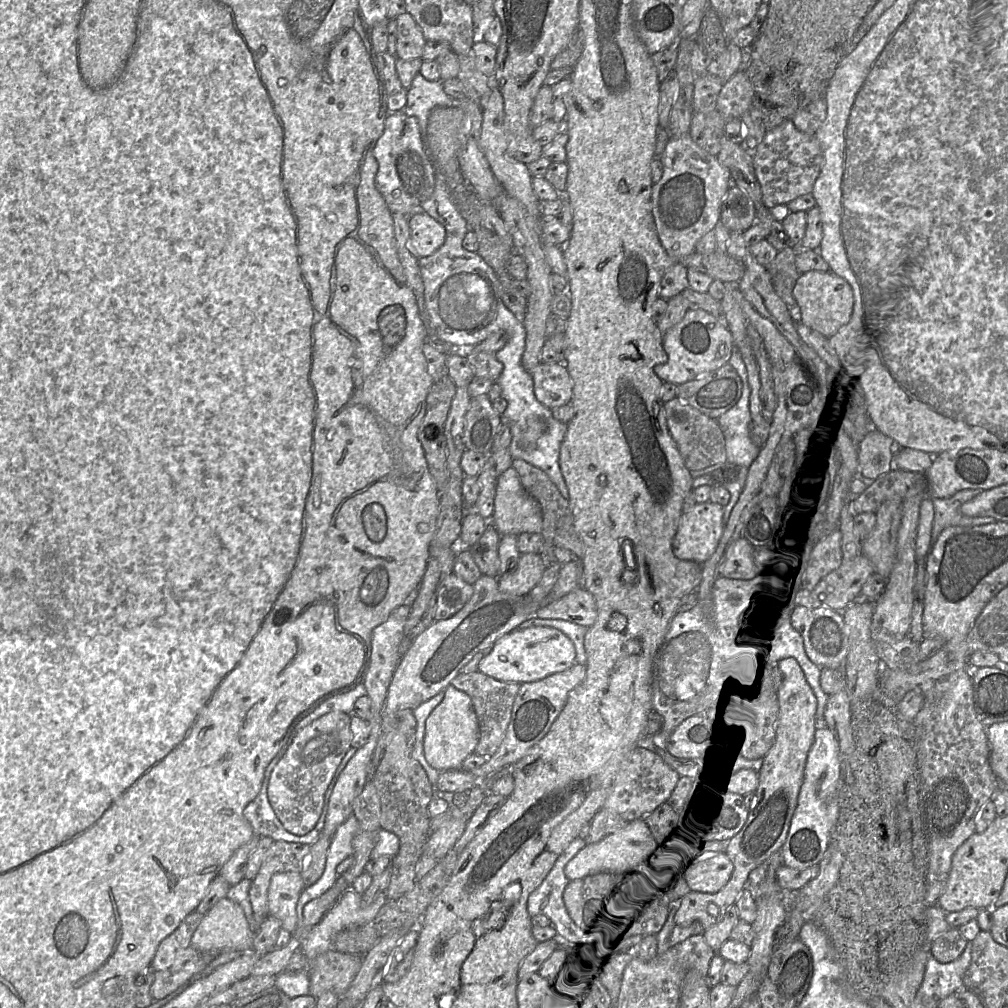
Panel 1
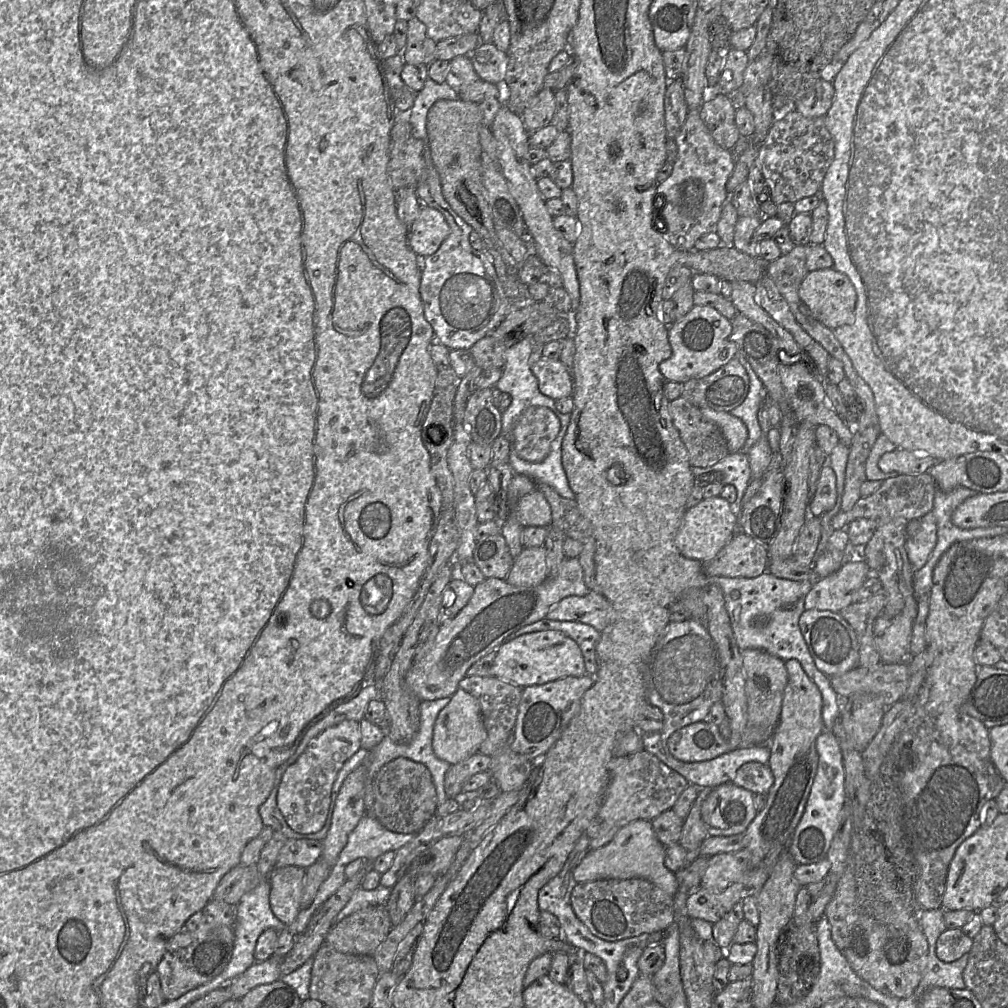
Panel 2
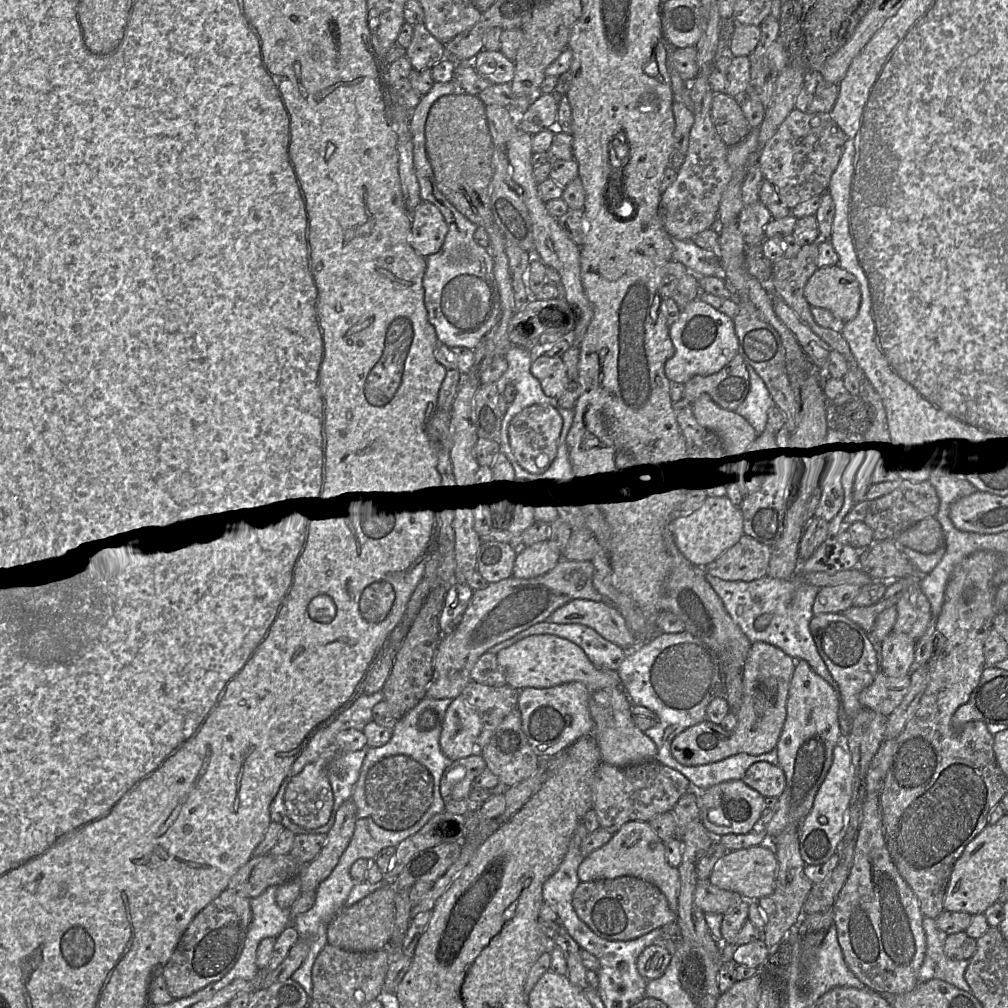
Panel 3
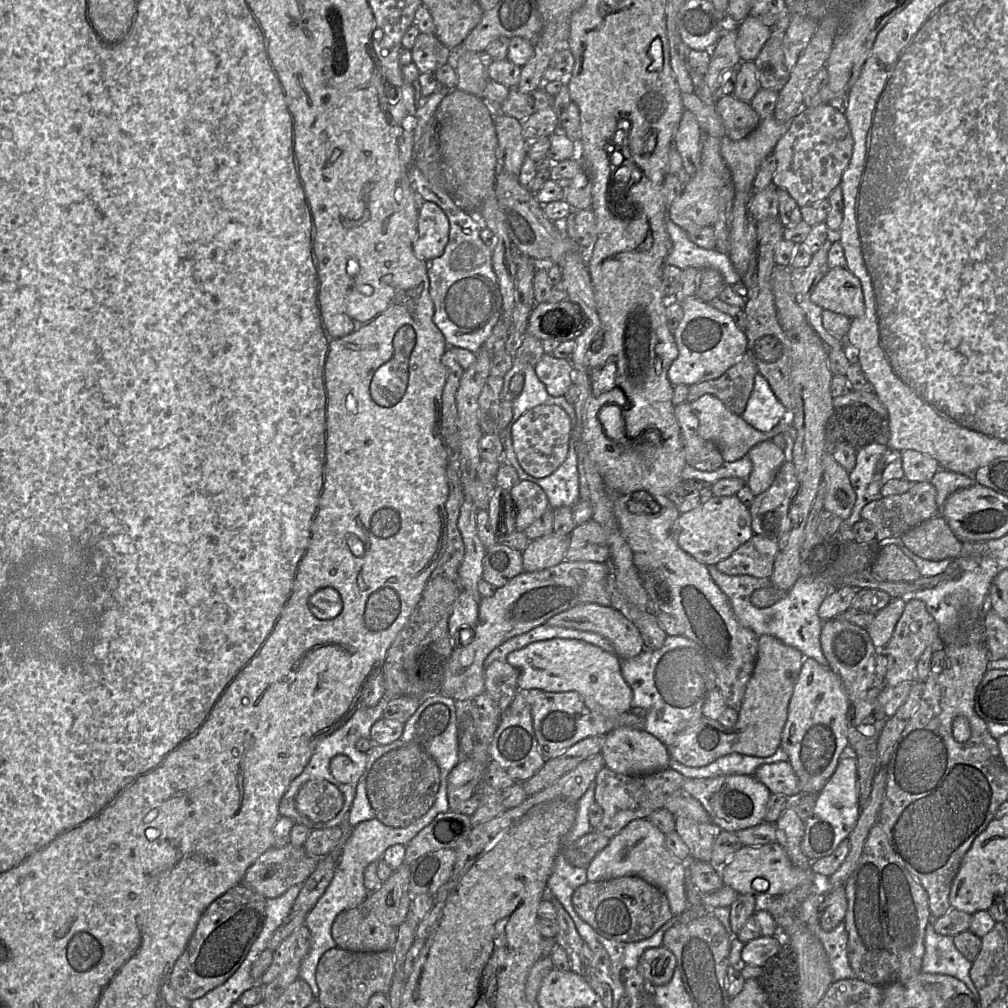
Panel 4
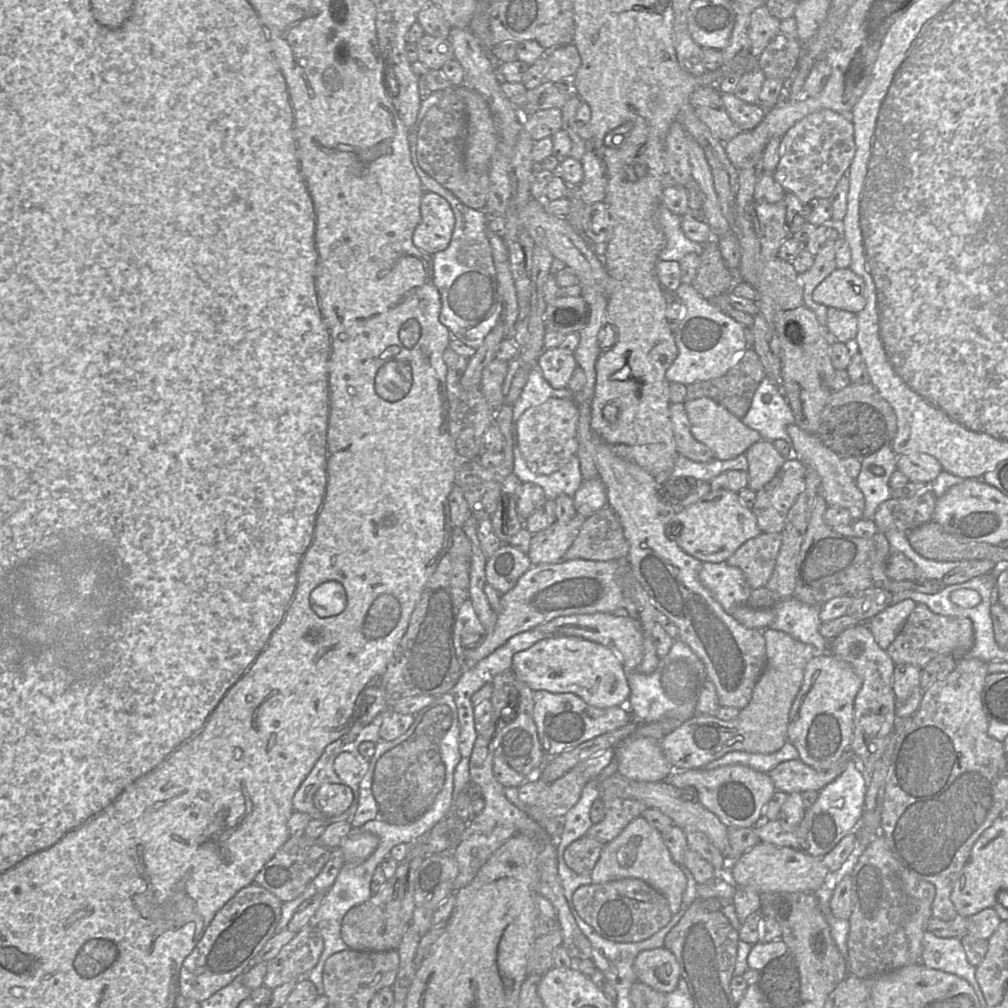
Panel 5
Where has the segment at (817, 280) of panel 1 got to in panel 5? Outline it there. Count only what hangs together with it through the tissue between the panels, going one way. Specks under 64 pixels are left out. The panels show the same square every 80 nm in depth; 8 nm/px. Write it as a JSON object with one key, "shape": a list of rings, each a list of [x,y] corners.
{"shape":[[[836,268],[813,291],[815,302],[859,313],[866,305],[864,280],[849,268]]]}

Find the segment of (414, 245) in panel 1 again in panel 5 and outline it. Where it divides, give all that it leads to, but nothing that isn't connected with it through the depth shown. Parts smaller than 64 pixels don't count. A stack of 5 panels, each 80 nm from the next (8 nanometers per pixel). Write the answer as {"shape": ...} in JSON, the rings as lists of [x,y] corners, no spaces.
{"shape":[[[425,192],[420,206],[420,222],[413,243],[422,252],[433,256],[445,251],[452,239],[455,226],[454,213],[441,196]]]}

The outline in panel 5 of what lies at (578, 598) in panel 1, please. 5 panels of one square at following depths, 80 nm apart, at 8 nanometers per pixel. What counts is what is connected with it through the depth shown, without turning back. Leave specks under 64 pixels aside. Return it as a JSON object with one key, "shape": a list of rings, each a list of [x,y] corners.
{"shape":[[[623,612],[593,614],[576,614],[570,616],[560,616],[547,623],[538,625],[536,630],[554,635],[577,636],[590,641],[600,643],[610,648],[616,655],[626,671],[637,670],[643,660],[644,638],[635,622]]]}

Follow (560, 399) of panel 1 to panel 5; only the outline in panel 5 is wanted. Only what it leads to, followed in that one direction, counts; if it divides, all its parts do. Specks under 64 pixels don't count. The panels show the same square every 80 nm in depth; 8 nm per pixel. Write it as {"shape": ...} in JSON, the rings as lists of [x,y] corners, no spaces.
{"shape":[[[557,347],[545,350],[538,359],[538,366],[551,387],[564,389],[567,388],[577,363],[574,354],[568,354]]]}

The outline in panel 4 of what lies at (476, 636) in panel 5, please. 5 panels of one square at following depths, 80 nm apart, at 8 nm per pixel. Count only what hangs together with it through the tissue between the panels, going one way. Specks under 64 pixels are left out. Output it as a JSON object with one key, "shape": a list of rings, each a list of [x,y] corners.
{"shape":[[[462,590],[454,601],[448,621],[450,638],[456,645],[468,644],[473,636],[473,628],[478,621],[478,601],[466,590]]]}

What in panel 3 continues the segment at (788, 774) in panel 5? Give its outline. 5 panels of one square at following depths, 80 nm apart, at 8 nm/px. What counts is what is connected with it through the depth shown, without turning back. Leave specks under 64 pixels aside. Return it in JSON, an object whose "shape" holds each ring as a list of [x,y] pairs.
{"shape":[[[766,761],[753,763],[742,780],[764,797],[778,797],[785,788],[785,774],[782,768]]]}

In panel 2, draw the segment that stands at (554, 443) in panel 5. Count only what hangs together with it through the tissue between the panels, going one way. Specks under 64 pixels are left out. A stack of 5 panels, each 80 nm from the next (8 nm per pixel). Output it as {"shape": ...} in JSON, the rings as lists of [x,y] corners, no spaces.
{"shape":[[[531,406],[514,422],[512,436],[516,455],[527,462],[542,462],[561,428],[554,411],[543,406]]]}

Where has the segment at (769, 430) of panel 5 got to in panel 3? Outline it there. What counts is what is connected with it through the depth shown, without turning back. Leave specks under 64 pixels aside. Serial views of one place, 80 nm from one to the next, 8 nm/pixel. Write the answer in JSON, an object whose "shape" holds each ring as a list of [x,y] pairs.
{"shape":[[[746,363],[749,373],[750,388],[745,400],[735,412],[742,416],[760,434],[767,424],[767,412],[775,406],[762,378]]]}

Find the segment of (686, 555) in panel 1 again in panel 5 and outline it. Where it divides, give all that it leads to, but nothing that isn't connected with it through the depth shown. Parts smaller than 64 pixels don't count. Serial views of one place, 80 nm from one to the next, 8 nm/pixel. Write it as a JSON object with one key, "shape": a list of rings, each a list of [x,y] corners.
{"shape":[[[718,489],[711,490],[696,503],[678,511],[670,523],[671,539],[687,554],[701,562],[726,561],[743,543],[762,533],[757,518],[750,508],[741,502],[738,493]]]}

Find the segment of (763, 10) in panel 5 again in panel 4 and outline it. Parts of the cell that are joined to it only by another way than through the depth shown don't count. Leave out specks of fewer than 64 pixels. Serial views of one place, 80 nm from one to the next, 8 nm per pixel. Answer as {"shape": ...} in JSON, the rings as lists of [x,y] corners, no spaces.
{"shape":[[[747,16],[737,26],[736,47],[742,61],[754,61],[770,38],[772,28],[754,16]]]}

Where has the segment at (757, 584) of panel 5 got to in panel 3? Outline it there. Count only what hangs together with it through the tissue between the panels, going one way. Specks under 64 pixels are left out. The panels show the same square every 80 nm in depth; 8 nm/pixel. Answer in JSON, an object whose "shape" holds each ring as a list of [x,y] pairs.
{"shape":[[[748,535],[703,567],[708,575],[724,580],[751,581],[768,575],[771,546]]]}

